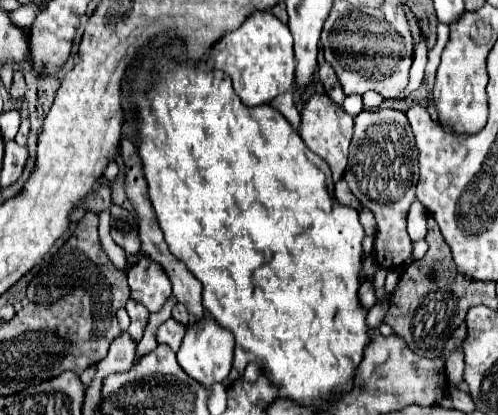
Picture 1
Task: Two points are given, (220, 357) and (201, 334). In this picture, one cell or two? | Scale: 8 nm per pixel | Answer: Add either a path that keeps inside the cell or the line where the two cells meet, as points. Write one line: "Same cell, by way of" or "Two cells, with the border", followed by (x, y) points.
Same cell, by way of (208, 352)

